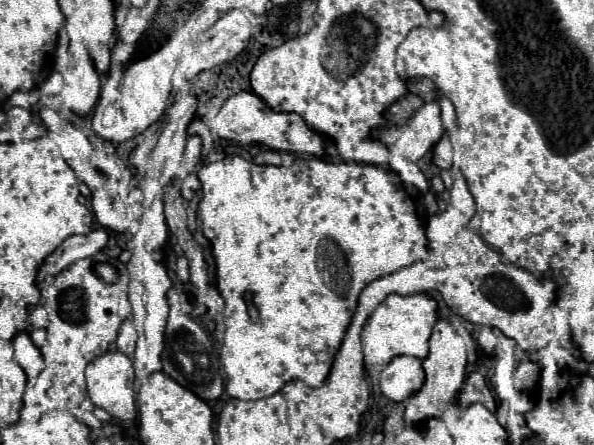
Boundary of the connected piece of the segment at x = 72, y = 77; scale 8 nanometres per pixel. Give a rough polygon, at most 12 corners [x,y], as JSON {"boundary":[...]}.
{"boundary":[[71,41],[61,99],[87,113],[101,77],[83,41]]}

